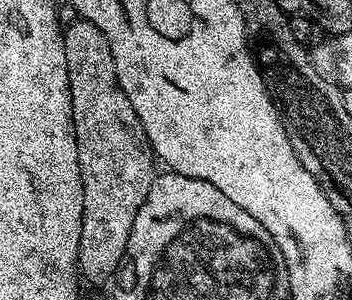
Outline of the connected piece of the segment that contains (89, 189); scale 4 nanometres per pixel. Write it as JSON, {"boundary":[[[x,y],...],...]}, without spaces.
{"boundary":[[[81,18],[75,21],[75,24],[65,25],[62,41],[64,59],[68,61],[72,118],[84,186],[84,218],[78,247],[78,270],[83,281],[91,280],[98,284],[109,276],[111,279],[122,267],[128,238],[132,234],[132,222],[136,222],[136,214],[140,214],[140,206],[144,206],[144,198],[148,198],[148,190],[152,190],[156,175],[156,157],[153,146],[148,142],[148,134],[144,134],[144,126],[140,126],[136,110],[132,110],[132,102],[128,102],[124,90],[118,84],[108,38],[99,28],[92,26],[92,22]]]}

